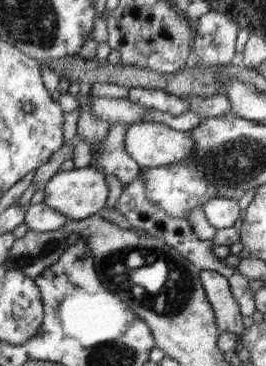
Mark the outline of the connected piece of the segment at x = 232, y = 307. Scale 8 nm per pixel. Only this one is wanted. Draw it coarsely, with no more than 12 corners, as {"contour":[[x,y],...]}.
{"contour":[[202,270],[200,281],[215,312],[219,333],[232,333],[242,347],[246,331],[227,278]]}

